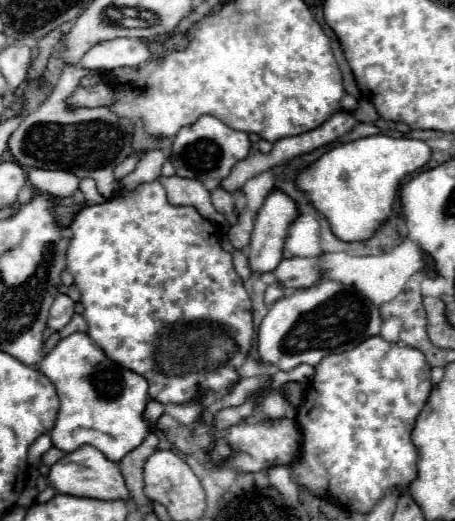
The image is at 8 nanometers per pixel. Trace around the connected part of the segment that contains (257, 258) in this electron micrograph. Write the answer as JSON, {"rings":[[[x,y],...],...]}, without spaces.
{"rings":[[[276,190],[270,192],[256,216],[254,222],[254,230],[252,230],[252,238],[250,238],[250,250],[248,250],[248,264],[252,272],[272,272],[276,268],[276,264],[280,264],[282,260],[282,250],[284,250],[284,242],[286,242],[286,234],[290,224],[298,218],[298,208],[296,202],[292,198],[288,198],[284,192]]]}

